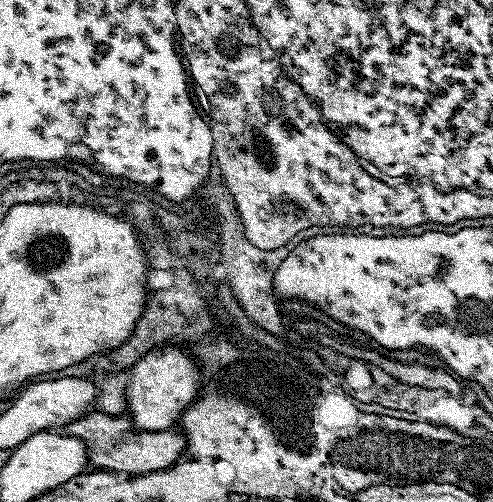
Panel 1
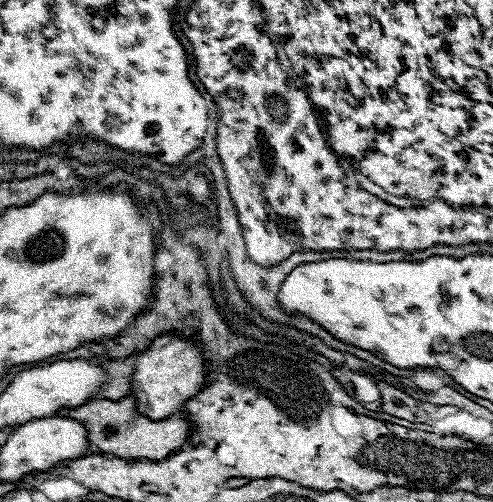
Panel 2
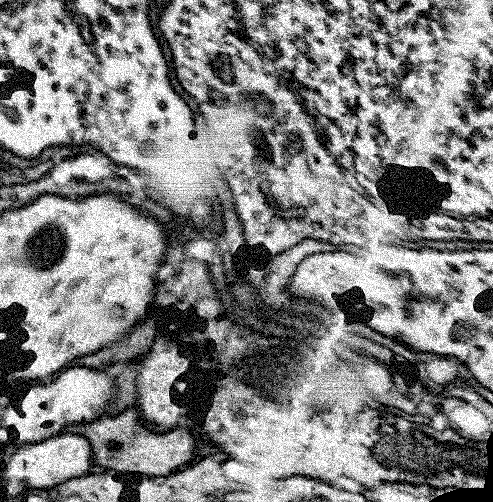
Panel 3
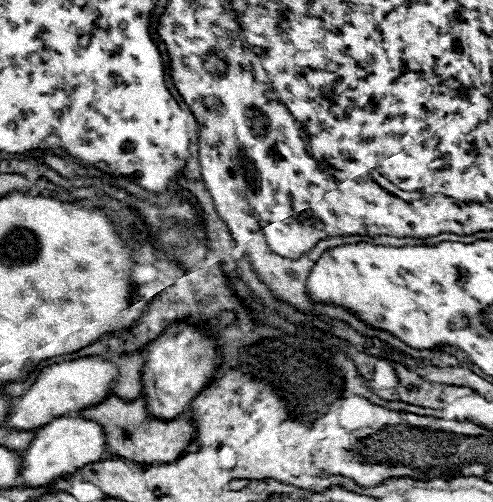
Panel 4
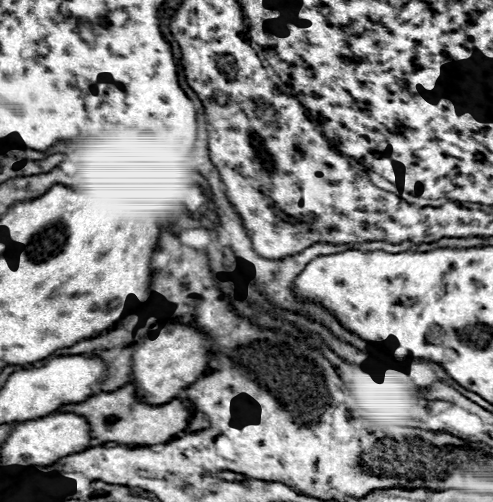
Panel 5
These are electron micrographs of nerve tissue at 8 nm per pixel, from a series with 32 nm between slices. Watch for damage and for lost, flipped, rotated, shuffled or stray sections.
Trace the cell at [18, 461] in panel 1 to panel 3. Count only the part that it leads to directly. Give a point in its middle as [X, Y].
[36, 466]

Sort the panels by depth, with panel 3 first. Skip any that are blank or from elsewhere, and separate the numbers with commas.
3, 5, 2, 4, 1

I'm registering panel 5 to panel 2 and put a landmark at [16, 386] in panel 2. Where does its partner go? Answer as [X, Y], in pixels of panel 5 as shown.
[12, 385]

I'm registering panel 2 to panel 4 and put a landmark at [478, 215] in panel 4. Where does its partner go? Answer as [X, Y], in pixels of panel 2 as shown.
[473, 221]

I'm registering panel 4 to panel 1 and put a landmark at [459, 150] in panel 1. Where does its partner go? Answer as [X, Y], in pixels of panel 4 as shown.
[475, 164]

